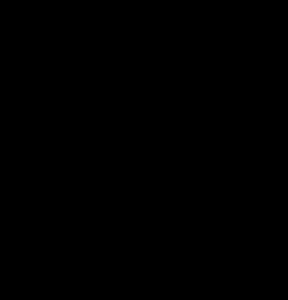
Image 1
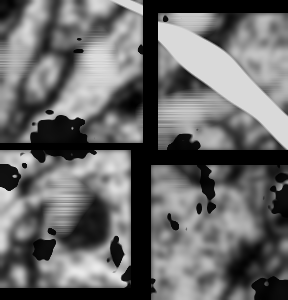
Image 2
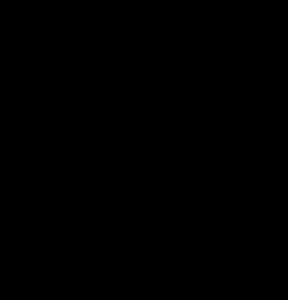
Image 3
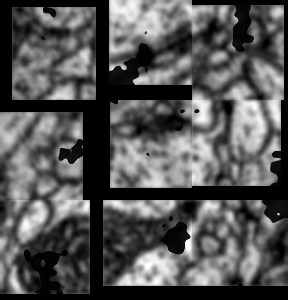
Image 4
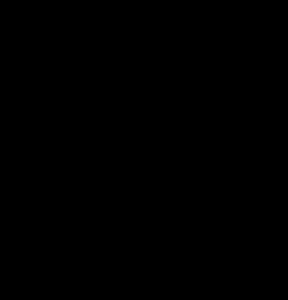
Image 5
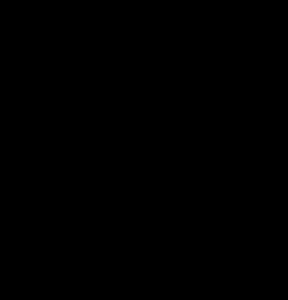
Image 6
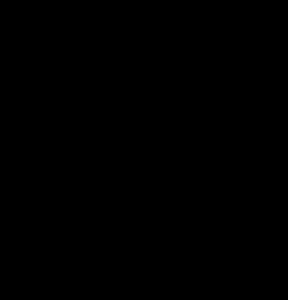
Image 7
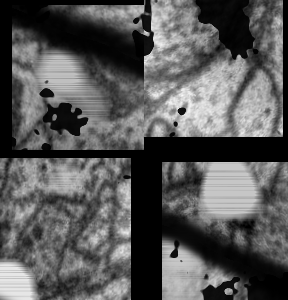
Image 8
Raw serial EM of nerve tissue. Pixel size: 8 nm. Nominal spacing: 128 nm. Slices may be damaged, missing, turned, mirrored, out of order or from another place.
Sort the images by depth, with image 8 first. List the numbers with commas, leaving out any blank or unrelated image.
8, 4, 2

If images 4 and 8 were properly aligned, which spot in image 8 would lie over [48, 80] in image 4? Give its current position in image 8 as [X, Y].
[48, 252]

